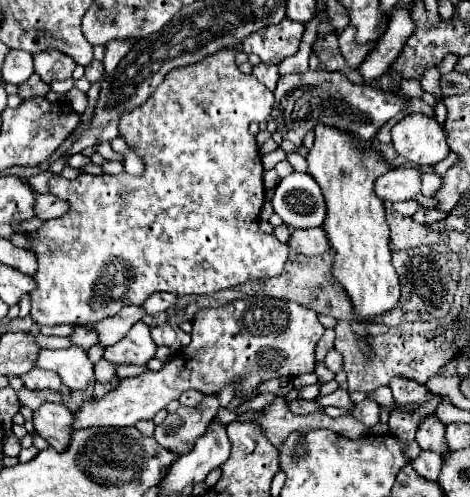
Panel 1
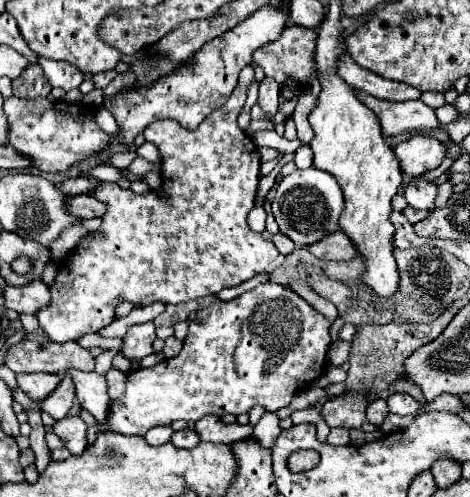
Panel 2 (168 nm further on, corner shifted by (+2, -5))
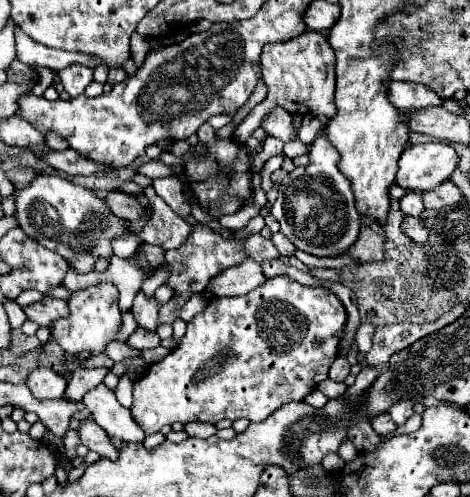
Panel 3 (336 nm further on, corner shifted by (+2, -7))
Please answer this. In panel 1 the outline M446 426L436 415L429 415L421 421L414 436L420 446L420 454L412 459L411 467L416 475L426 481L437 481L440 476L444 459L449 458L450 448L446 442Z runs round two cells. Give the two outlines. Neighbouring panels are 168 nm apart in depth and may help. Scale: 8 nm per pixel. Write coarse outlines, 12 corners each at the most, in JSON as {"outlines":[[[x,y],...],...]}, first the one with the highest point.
{"outlines":[[[436,415],[421,421],[414,436],[420,451],[449,458],[446,426]],[[430,451],[410,462],[416,475],[437,481],[444,459]]]}

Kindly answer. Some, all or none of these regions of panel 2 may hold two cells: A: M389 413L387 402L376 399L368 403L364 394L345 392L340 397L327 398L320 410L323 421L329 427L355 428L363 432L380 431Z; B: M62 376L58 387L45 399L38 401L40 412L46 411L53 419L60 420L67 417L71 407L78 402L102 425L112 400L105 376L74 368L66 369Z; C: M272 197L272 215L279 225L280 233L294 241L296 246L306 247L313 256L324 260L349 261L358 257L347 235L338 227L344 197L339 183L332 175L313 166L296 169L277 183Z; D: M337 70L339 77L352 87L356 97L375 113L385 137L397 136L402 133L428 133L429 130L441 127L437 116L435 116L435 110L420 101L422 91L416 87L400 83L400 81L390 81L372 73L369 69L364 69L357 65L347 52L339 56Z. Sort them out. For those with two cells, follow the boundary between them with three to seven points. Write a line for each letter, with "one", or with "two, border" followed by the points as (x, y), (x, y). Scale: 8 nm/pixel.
A: two, border (368, 403), (364, 411), (365, 417), (370, 423), (379, 426)
B: two, border (63, 376), (67, 375), (71, 379), (76, 401)
C: two, border (338, 230), (329, 232), (305, 246)
D: two, border (353, 89), (355, 87), (362, 89), (384, 100), (402, 101), (419, 99)

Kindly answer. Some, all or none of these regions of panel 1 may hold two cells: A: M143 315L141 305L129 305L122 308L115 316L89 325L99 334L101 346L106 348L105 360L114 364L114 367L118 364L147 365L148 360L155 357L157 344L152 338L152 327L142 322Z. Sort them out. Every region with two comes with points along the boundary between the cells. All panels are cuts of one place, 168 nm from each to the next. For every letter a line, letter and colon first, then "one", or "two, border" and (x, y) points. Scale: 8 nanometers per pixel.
A: two, border (141, 320), (139, 319), (120, 338), (106, 348)

